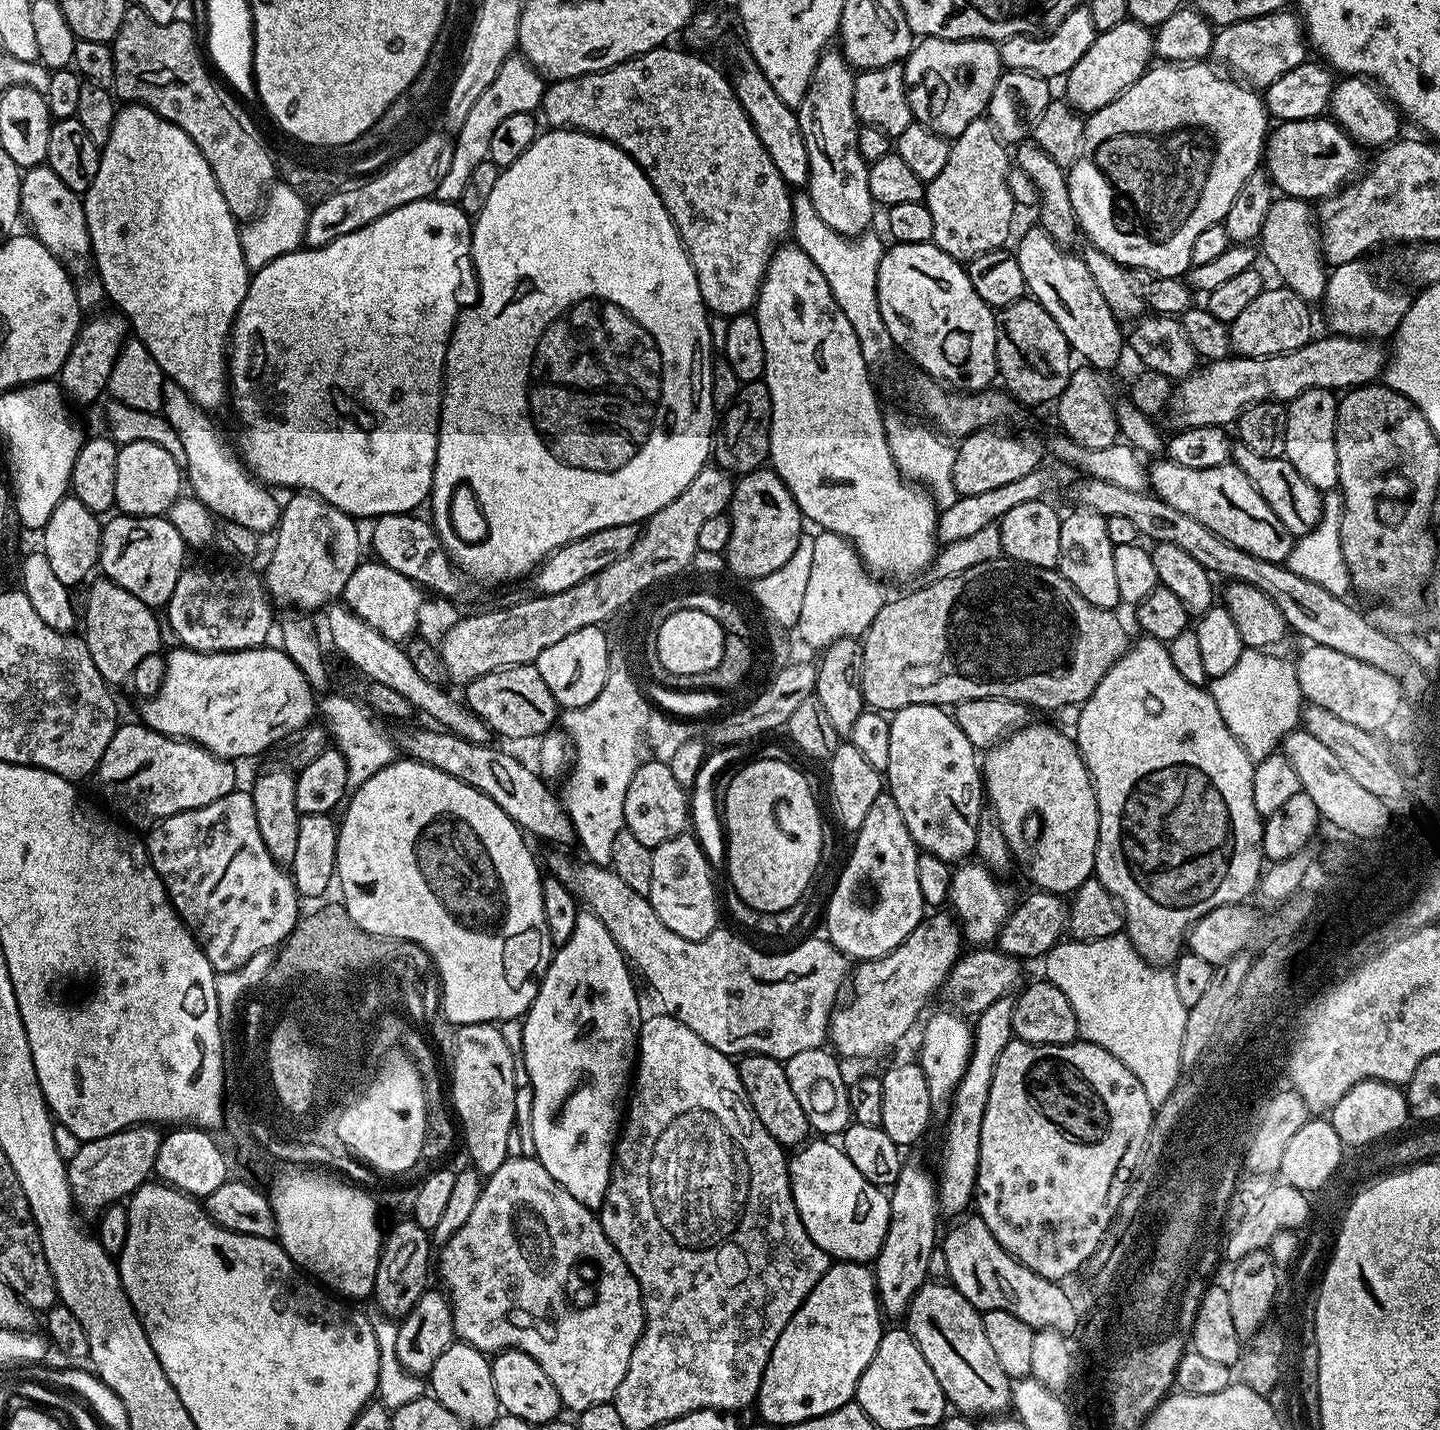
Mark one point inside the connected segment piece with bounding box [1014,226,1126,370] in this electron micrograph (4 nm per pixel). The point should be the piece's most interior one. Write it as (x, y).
(1059, 282)

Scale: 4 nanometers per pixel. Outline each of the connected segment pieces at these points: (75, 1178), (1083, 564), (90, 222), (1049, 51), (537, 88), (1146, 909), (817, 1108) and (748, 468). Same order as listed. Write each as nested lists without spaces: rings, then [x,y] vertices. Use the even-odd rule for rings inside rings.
[[[137,1126],[81,1143],[78,1154],[67,1161],[73,1205],[81,1213],[99,1214],[112,1204],[127,1201],[153,1175],[161,1139],[159,1127]]]
[[[1076,506],[1069,516],[1060,521],[1060,537],[1058,538],[1060,562],[1058,571],[1086,598],[1086,602],[1094,602],[1099,608],[1115,609],[1121,603],[1118,594],[1118,574],[1116,573],[1116,550],[1110,533],[1106,530],[1106,517],[1094,510]]]
[[[125,103],[119,109],[114,118],[114,126],[110,130],[110,138],[99,149],[100,165],[98,172],[87,192],[83,193],[84,209],[86,210],[86,226],[90,234],[92,250],[91,259],[96,259],[95,275],[100,281],[100,287],[104,289],[104,295],[109,301],[113,300],[115,311],[123,316],[130,325],[130,332],[133,337],[154,354],[154,362],[164,371],[165,377],[174,380],[186,390],[193,402],[205,410],[225,407],[230,396],[230,385],[228,382],[228,354],[227,347],[230,343],[232,321],[236,319],[238,310],[248,293],[248,282],[250,270],[246,266],[246,258],[242,258],[242,242],[240,241],[240,228],[238,221],[226,206],[226,198],[222,198],[222,190],[218,190],[218,182],[214,182],[214,174],[202,158],[202,150],[194,146],[190,134],[174,122],[162,118],[154,110],[150,110],[144,104]]]
[[[1087,6],[1074,9],[1053,32],[1033,34],[1031,36],[1011,36],[999,41],[1000,63],[1010,72],[1033,72],[1035,76],[1053,78],[1067,77],[1068,71],[1090,50],[1094,38],[1098,35],[1094,18],[1090,18]]]
[[[519,54],[509,56],[505,64],[498,70],[498,78],[494,78],[494,82],[490,82],[490,86],[486,86],[486,90],[479,96],[478,102],[474,102],[470,114],[466,114],[466,122],[462,122],[462,130],[458,130],[454,134],[450,170],[446,170],[446,178],[442,178],[442,182],[438,182],[435,199],[445,202],[459,201],[474,166],[478,166],[478,162],[488,159],[490,138],[494,134],[494,129],[505,118],[510,118],[510,114],[535,113],[543,105],[545,87],[545,77],[541,76],[523,56]]]
[[[1140,638],[1140,640],[1131,645],[1128,651],[1124,653],[1124,657],[1111,668],[1106,674],[1106,678],[1102,678],[1102,682],[1094,690],[1094,694],[1085,704],[1079,705],[1078,713],[1080,717],[1076,720],[1076,732],[1074,731],[1074,739],[1076,747],[1080,749],[1084,755],[1084,765],[1088,768],[1088,773],[1092,775],[1092,785],[1096,791],[1096,801],[1098,802],[1098,814],[1100,815],[1100,829],[1098,830],[1098,846],[1096,847],[1096,870],[1095,879],[1102,882],[1102,886],[1106,886],[1106,890],[1110,890],[1110,894],[1114,894],[1114,898],[1120,900],[1121,906],[1124,907],[1124,923],[1126,925],[1126,935],[1132,944],[1138,950],[1138,954],[1142,954],[1144,960],[1149,964],[1157,966],[1172,966],[1180,959],[1186,948],[1186,937],[1192,925],[1198,923],[1206,914],[1210,914],[1212,910],[1218,910],[1218,906],[1226,906],[1227,904],[1238,904],[1247,901],[1247,896],[1257,891],[1262,875],[1262,861],[1264,860],[1264,851],[1262,850],[1262,834],[1264,833],[1264,820],[1260,815],[1260,811],[1256,809],[1254,804],[1254,761],[1248,757],[1246,750],[1238,742],[1238,738],[1234,734],[1230,734],[1230,730],[1226,726],[1226,722],[1222,722],[1222,714],[1218,714],[1218,706],[1214,702],[1211,691],[1205,690],[1201,685],[1186,682],[1186,678],[1182,678],[1182,674],[1178,674],[1178,670],[1174,666],[1174,662],[1170,662],[1168,657],[1168,645],[1165,641],[1154,640],[1151,638]]]
[[[824,1046],[802,1050],[794,1054],[794,1058],[783,1061],[786,1078],[790,1081],[790,1090],[794,1090],[802,1110],[806,1110],[809,1129],[824,1138],[839,1137],[848,1129],[848,1125],[853,1123],[848,1097],[849,1081],[844,1080],[844,1072],[839,1063],[841,1064],[841,1061]]]
[[[763,379],[750,380],[741,383],[739,387],[740,393],[733,398],[732,405],[722,412],[718,435],[714,440],[715,463],[729,474],[755,472],[757,468],[765,467],[770,450],[770,422],[772,421],[770,390]]]

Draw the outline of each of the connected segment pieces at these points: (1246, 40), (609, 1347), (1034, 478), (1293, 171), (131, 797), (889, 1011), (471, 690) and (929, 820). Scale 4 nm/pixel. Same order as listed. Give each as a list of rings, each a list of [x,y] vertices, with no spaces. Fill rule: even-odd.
[[[1281,10],[1274,14],[1223,25],[1213,35],[1212,56],[1224,64],[1229,64],[1237,72],[1235,75],[1253,89],[1268,88],[1278,82],[1278,78],[1282,78],[1286,70],[1294,70],[1294,66],[1305,63],[1307,56],[1304,55],[1310,52],[1301,17],[1295,11],[1288,11]]]
[[[528,1154],[504,1160],[502,1166],[498,1166],[498,1170],[494,1170],[494,1174],[483,1181],[478,1203],[474,1206],[470,1218],[466,1218],[462,1228],[442,1245],[438,1252],[438,1260],[439,1256],[440,1280],[444,1283],[442,1288],[452,1303],[454,1330],[463,1343],[474,1346],[485,1354],[504,1352],[507,1348],[517,1348],[530,1354],[530,1358],[534,1358],[534,1362],[538,1362],[538,1366],[546,1370],[550,1382],[554,1382],[554,1390],[558,1390],[561,1405],[565,1409],[573,1408],[573,1413],[579,1414],[590,1406],[615,1401],[618,1386],[622,1386],[622,1378],[626,1378],[626,1366],[630,1366],[630,1354],[634,1354],[634,1346],[644,1329],[644,1303],[640,1297],[640,1287],[634,1274],[630,1274],[626,1262],[618,1254],[618,1250],[614,1250],[614,1246],[606,1238],[597,1213],[582,1206],[582,1202],[578,1202],[574,1194],[570,1194],[561,1184],[554,1182],[546,1166],[542,1166],[539,1160]]]
[[[1044,462],[1039,468],[1035,468],[1026,478],[1018,478],[1018,482],[1010,482],[1006,486],[998,486],[998,490],[986,490],[986,494],[974,494],[973,496],[960,496],[954,502],[954,506],[943,509],[939,513],[936,525],[936,535],[945,545],[958,542],[959,539],[969,538],[982,530],[984,526],[990,526],[1002,519],[1014,506],[1022,506],[1022,502],[1030,502],[1047,497],[1047,492],[1052,492],[1056,487],[1064,488],[1072,479],[1077,479],[1078,472],[1069,464],[1059,462]]]
[[[1331,118],[1315,120],[1285,120],[1277,123],[1268,133],[1264,146],[1263,163],[1272,177],[1272,183],[1285,196],[1296,196],[1299,200],[1319,202],[1337,192],[1361,171],[1361,145],[1341,130],[1340,125]]]
[[[142,722],[135,723],[121,723],[117,727],[114,738],[110,738],[110,746],[106,746],[106,754],[102,754],[102,762],[94,773],[94,781],[96,780],[97,786],[100,787],[105,802],[117,812],[117,817],[125,816],[129,825],[152,826],[179,812],[210,806],[210,802],[218,802],[218,798],[237,791],[237,765],[233,761],[223,760],[222,757],[208,752],[202,745],[194,744],[190,740],[163,736],[161,732],[155,732]]]
[[[940,910],[935,914],[925,915],[920,924],[910,930],[906,939],[894,946],[894,950],[890,950],[890,954],[877,960],[859,961],[850,972],[852,997],[848,1001],[845,999],[837,1007],[832,1013],[831,1022],[828,1023],[828,1040],[835,1055],[845,1061],[868,1060],[871,1056],[880,1056],[883,1052],[890,1051],[915,1026],[916,1019],[918,1024],[921,1019],[920,1011],[927,1006],[928,999],[943,989],[944,981],[952,972],[952,965],[962,955],[960,944],[962,945],[962,933],[959,923],[947,911]]]
[[[535,664],[500,668],[497,672],[479,676],[463,685],[462,692],[463,703],[488,727],[489,733],[496,735],[497,732],[508,740],[528,740],[531,736],[539,738],[558,720],[554,694],[550,694],[550,688],[542,682],[542,674],[538,674]]]
[[[919,704],[918,706],[906,706],[899,708],[897,712],[891,713],[890,716],[890,762],[886,773],[886,791],[898,802],[898,810],[902,810],[902,818],[910,830],[912,840],[916,843],[917,849],[934,854],[938,858],[949,862],[964,862],[975,853],[976,839],[978,838],[978,822],[982,815],[980,809],[980,796],[982,800],[982,772],[978,767],[978,752],[973,748],[970,738],[958,730],[955,715],[946,713],[939,704]]]

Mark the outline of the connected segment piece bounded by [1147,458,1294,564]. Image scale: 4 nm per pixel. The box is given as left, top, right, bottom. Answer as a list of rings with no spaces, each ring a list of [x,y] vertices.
[[[1167,458],[1150,464],[1147,469],[1148,483],[1154,495],[1168,506],[1189,515],[1209,532],[1218,534],[1230,546],[1254,554],[1266,562],[1282,564],[1292,553],[1294,537],[1278,519],[1278,514],[1266,506],[1266,498],[1258,494],[1254,482],[1242,474],[1242,470],[1229,462],[1222,466],[1205,470],[1195,470],[1188,466],[1178,466]]]

